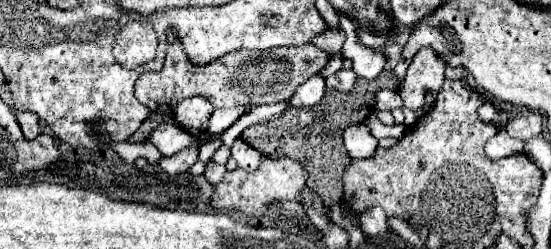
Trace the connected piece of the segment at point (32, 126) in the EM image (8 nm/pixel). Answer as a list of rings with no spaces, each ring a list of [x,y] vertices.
[[[16,112],[16,118],[18,118],[18,124],[22,126],[24,138],[34,140],[42,132],[40,130],[40,118],[34,112]]]

